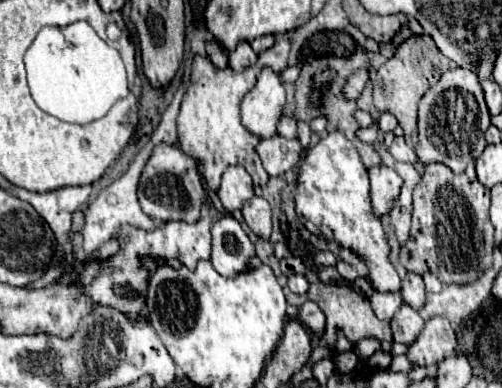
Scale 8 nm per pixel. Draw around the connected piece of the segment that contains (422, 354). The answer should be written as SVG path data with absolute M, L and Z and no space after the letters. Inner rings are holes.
M435 316L425 322L425 328L417 336L417 340L409 346L407 356L425 368L433 368L447 354L455 354L457 336L447 318Z

